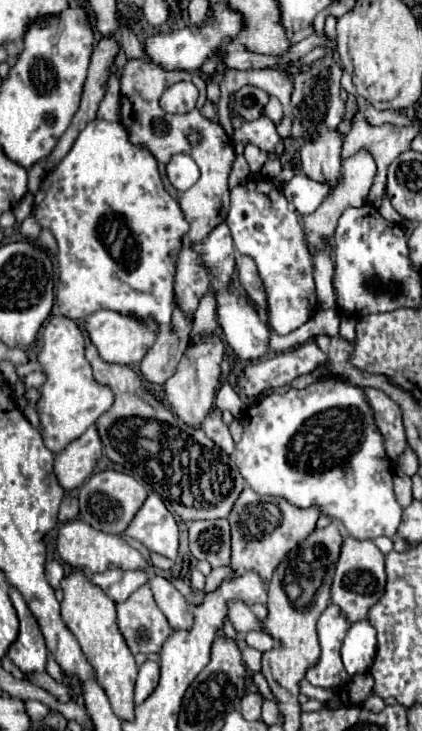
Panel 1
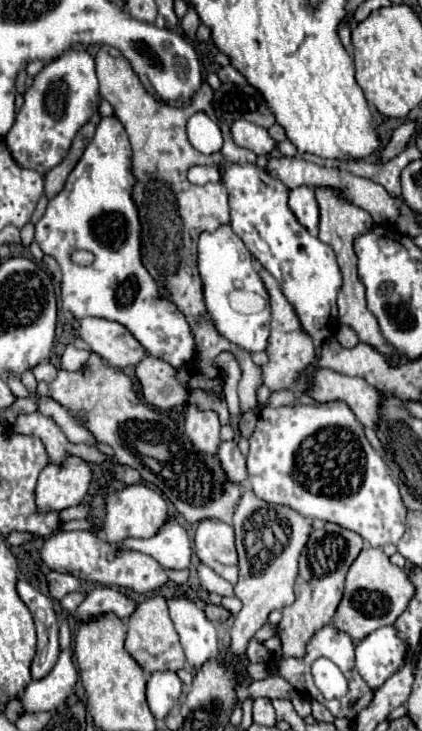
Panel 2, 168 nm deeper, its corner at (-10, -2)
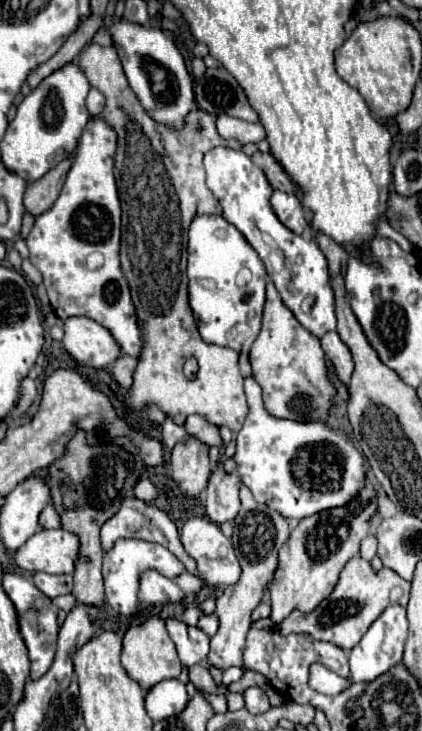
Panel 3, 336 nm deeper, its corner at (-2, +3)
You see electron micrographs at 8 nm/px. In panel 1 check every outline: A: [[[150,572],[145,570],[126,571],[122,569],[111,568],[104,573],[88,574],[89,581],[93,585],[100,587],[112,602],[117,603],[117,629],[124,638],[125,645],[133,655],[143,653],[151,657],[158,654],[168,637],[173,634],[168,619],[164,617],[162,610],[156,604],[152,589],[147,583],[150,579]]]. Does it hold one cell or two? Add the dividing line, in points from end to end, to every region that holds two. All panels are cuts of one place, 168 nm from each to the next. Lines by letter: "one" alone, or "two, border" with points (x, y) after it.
A: two, border (147, 583), (140, 585), (123, 601), (117, 603)

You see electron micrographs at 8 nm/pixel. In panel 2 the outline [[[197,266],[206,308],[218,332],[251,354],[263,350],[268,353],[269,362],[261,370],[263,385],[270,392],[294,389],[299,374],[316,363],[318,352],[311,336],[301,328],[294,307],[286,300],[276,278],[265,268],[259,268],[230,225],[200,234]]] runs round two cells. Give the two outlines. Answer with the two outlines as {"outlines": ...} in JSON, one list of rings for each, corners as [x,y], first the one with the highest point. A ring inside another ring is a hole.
{"outlines":[[[[230,225],[202,232],[197,243],[197,266],[206,308],[215,328],[229,342],[247,352],[266,351],[271,333],[269,294],[260,279],[259,266]]],[[[259,268],[259,276],[268,291],[269,304],[271,307],[271,333],[268,340],[266,352],[269,355],[269,362],[261,366],[263,385],[269,391],[282,389],[294,389],[295,381],[299,374],[303,373],[309,365],[316,363],[318,357],[317,347],[306,331],[301,328],[300,321],[294,307],[286,300],[282,293],[280,284],[265,268]]]]}

